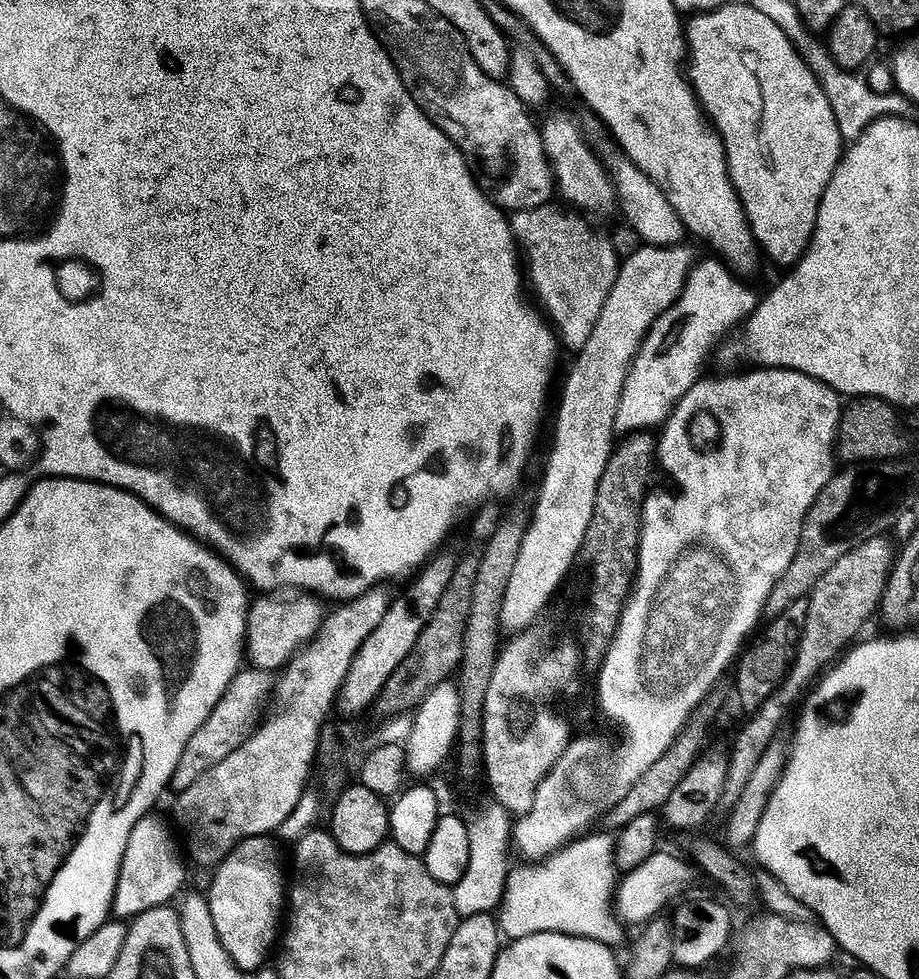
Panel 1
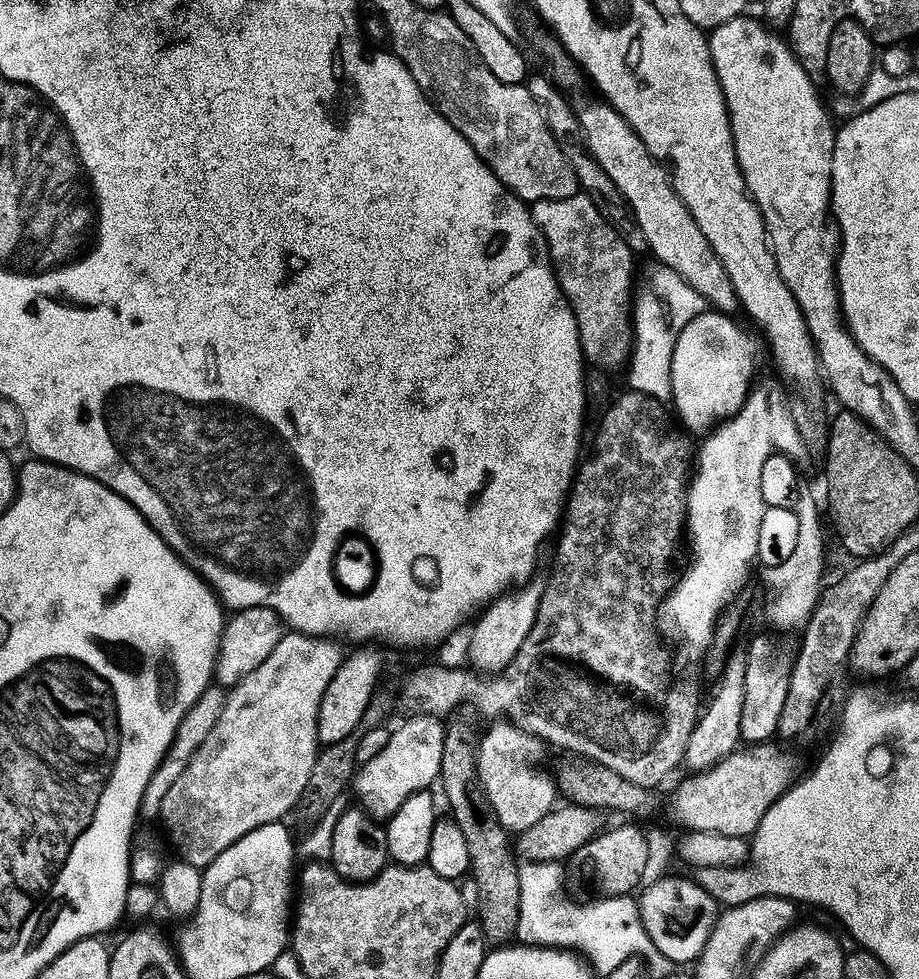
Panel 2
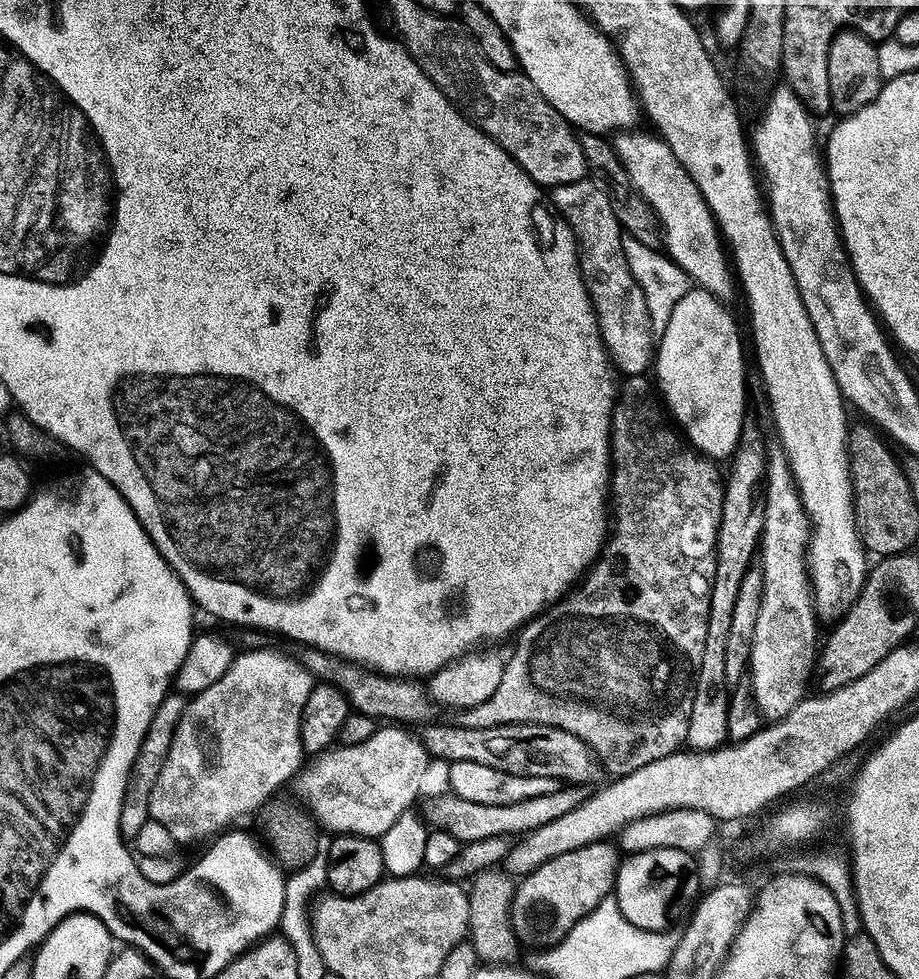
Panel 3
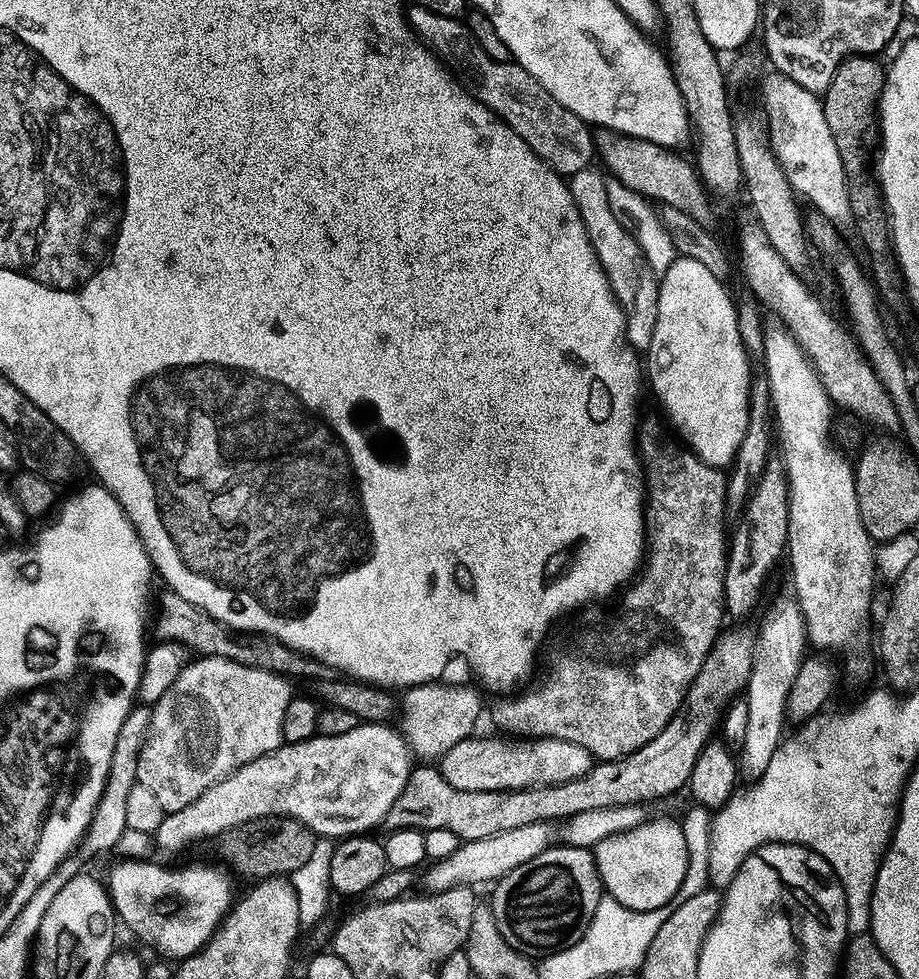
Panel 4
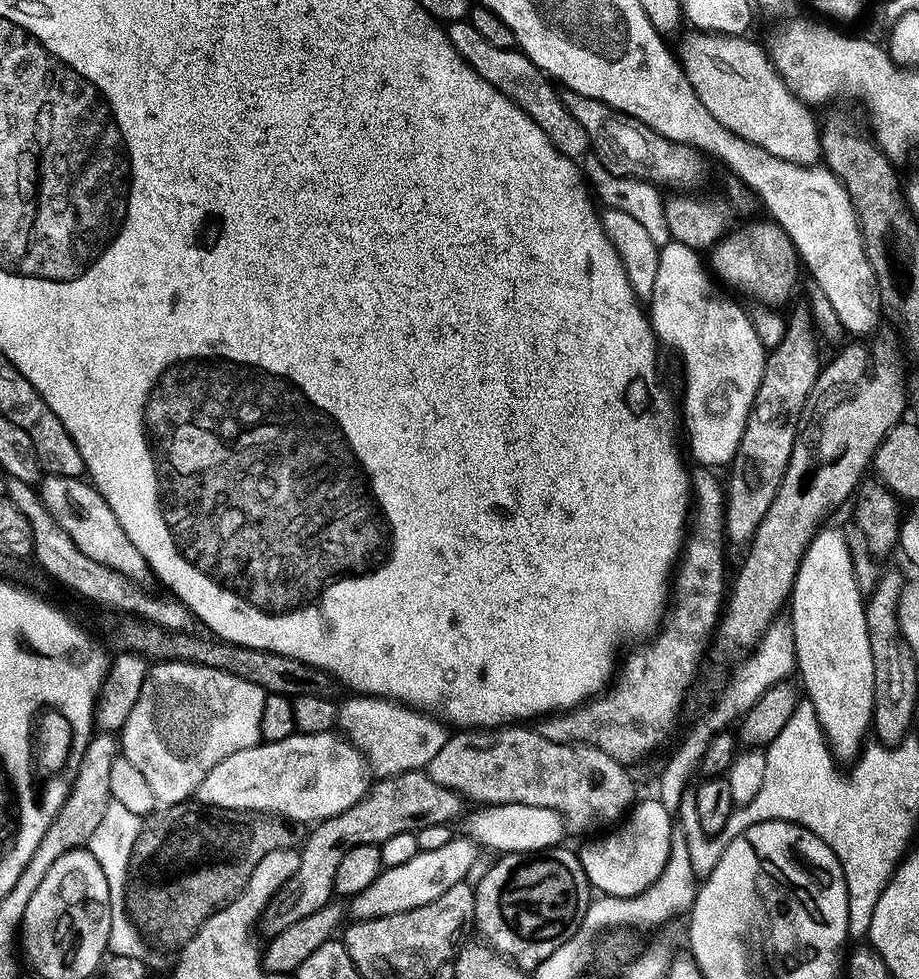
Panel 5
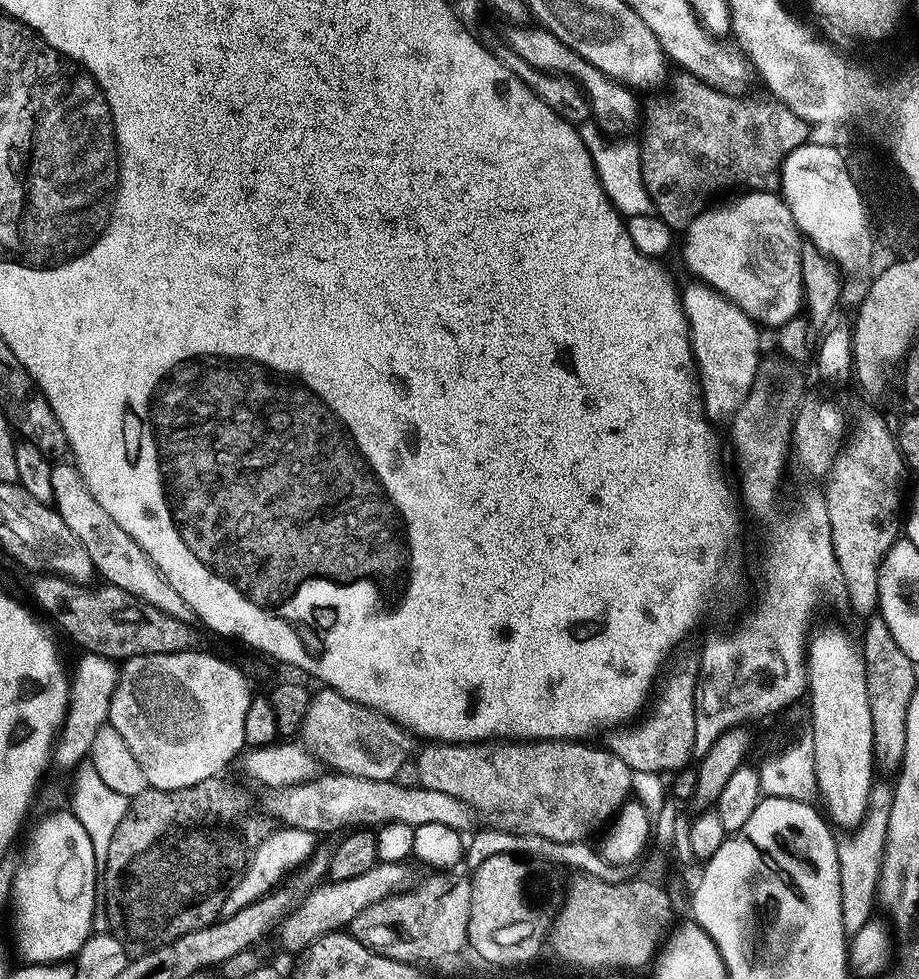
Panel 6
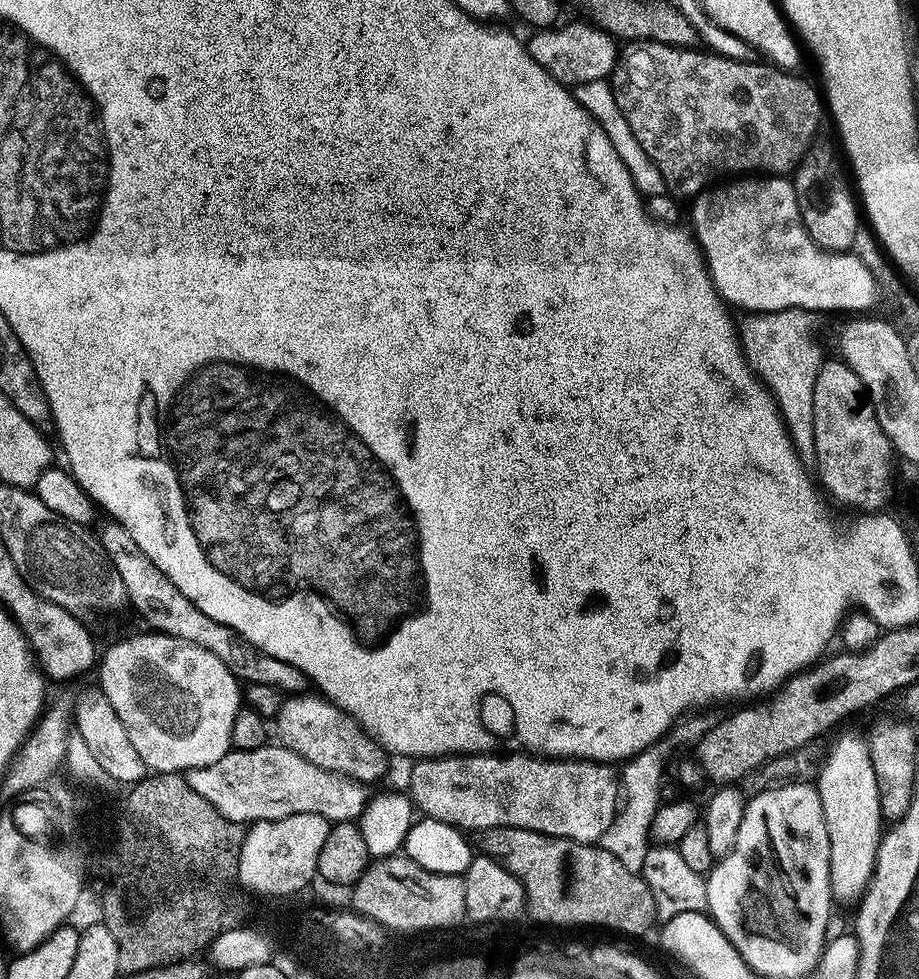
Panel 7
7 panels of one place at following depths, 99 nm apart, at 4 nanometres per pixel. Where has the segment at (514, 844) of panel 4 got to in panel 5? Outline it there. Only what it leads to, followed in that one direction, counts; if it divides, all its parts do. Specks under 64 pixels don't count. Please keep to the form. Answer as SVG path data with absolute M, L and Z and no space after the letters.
M454 836L448 843L434 850L418 851L404 864L385 867L364 891L357 893L348 904L353 921L362 921L404 913L431 903L446 890L465 881L480 853L479 847L466 836Z

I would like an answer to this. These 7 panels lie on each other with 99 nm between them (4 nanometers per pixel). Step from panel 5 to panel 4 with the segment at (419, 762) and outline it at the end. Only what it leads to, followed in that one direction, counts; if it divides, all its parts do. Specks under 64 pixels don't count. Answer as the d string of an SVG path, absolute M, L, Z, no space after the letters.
M429 682L423 686L409 688L402 696L402 719L404 718L404 728L402 735L410 745L410 751L413 757L420 758L425 756L425 761L436 762L440 757L450 750L458 742L469 739L476 728L476 723L480 720L480 696L481 693L475 687L467 688L464 684L436 684Z

